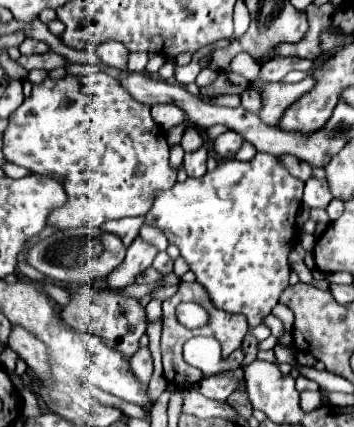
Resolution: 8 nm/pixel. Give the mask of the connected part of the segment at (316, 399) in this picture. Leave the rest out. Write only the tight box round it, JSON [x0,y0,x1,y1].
[301,392,321,410]

